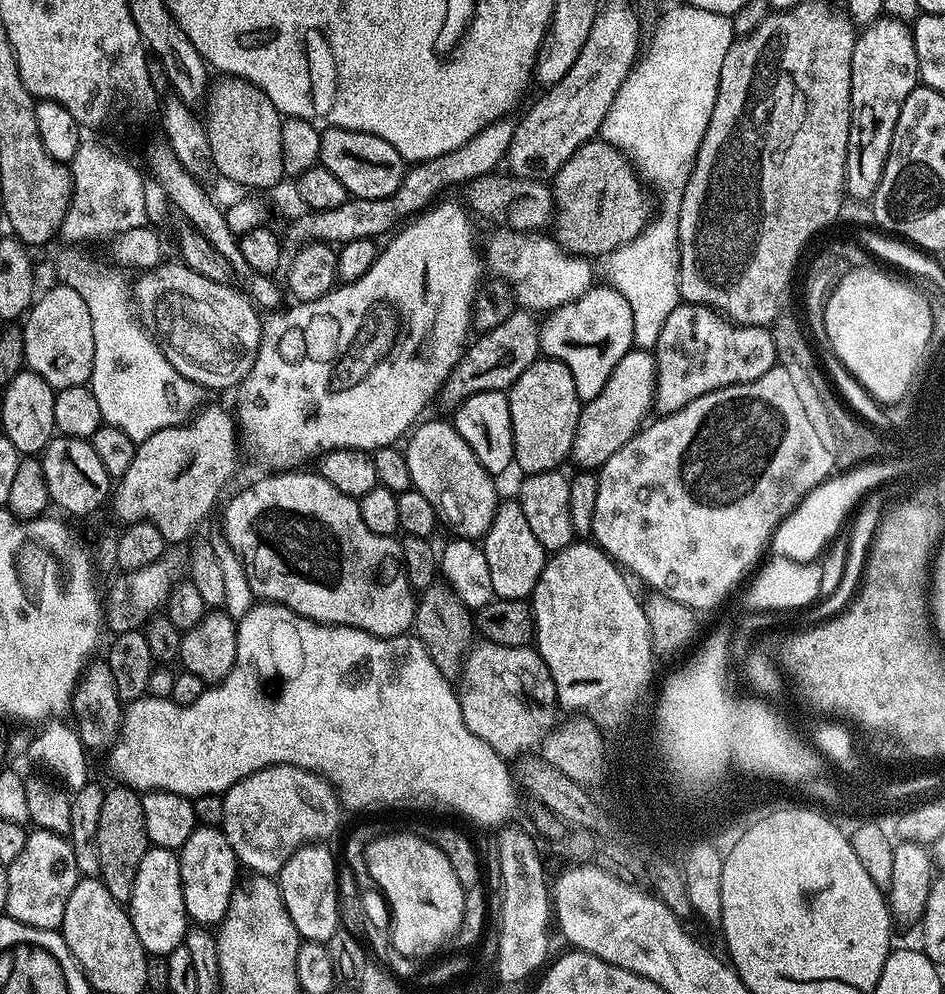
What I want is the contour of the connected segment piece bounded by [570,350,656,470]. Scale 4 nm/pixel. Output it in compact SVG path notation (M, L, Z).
M648 350L627 352L622 362L614 366L606 386L602 386L602 394L581 407L570 455L571 463L576 463L577 469L599 470L610 454L622 450L622 446L626 446L626 442L640 431L645 423L644 414L654 402L655 378L656 358Z

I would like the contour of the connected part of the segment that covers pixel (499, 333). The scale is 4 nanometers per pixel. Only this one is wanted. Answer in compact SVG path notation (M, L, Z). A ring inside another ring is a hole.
M514 310L498 326L494 326L494 330L477 335L465 347L463 356L440 386L438 404L440 402L442 407L455 410L462 401L474 394L504 392L511 388L512 383L540 355L540 330L537 317L528 310Z

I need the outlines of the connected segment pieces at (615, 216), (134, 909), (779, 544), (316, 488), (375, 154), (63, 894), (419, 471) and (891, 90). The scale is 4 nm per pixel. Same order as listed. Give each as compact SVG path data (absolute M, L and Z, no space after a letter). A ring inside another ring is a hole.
M587 140L556 171L550 187L556 224L554 239L571 255L607 257L609 252L623 244L631 244L649 222L650 208L648 212L640 178L628 157L605 140Z
M150 846L146 854L142 854L142 862L138 862L138 874L134 874L134 894L126 901L126 907L128 917L131 918L134 926L134 934L138 934L138 942L142 942L145 952L167 957L183 945L184 935L188 933L190 927L190 917L182 894L180 858L173 849Z
M887 458L881 460L881 464L874 464L878 462L864 462L859 466L850 467L818 485L777 526L776 532L770 541L771 551L777 556L785 556L794 563L810 563L815 561L828 548L830 543L837 536L841 535L850 513L868 495L865 489L872 489L872 484L884 480L885 477L893 477L898 473L897 461Z
M284 470L279 474L268 474L265 480L256 480L249 488L244 488L226 508L226 524L230 540L236 549L235 555L244 563L246 576L250 582L253 597L264 602L284 604L290 610L315 620L317 624L341 624L347 628L357 628L375 636L402 636L413 627L416 619L416 601L414 589L404 569L404 560L400 557L400 540L391 536L375 536L366 530L366 522L362 522L360 502L357 497L342 494L338 486L330 486L322 474L316 476L308 470Z
M325 127L320 134L320 158L319 163L342 186L346 186L349 197L361 200L381 200L398 190L406 171L406 161L382 138L374 134L366 134L358 130L346 130L345 128Z
M33 827L26 838L26 846L14 862L7 864L8 885L6 886L6 912L13 920L35 928L59 929L62 914L66 914L66 898L70 898L70 890L82 879L78 870L78 862L74 862L74 850L67 836L59 836L50 830Z
M427 420L417 423L411 429L410 435L407 437L407 440L409 439L408 448L403 449L406 466L410 466L412 488L422 493L436 507L439 519L443 523L445 520L456 531L453 533L457 537L479 541L488 533L489 526L494 522L496 506L502 500L502 496L496 493L496 484L492 481L495 480L493 473L485 470L482 462L478 462L478 458L474 458L474 450L470 450L470 446L466 446L464 439L456 433L455 427L449 421L447 424L444 420Z
M884 14L874 23L867 25L857 35L852 59L852 117L850 118L850 138L848 153L844 167L846 192L853 200L871 201L876 192L878 182L882 178L882 170L886 166L886 158L890 154L890 142L894 138L894 126L898 126L898 114L902 102L906 102L906 94L921 83L918 54L914 46L911 27L905 21L896 20Z

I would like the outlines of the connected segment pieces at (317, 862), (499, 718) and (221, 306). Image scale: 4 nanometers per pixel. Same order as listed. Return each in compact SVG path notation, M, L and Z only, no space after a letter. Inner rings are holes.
M323 843L305 844L282 866L278 873L280 893L286 902L290 920L304 940L327 942L341 927L340 897L336 894L336 870L338 860Z
M477 643L464 658L458 695L470 734L478 734L486 746L505 758L531 753L535 749L532 747L537 747L558 723L556 683L546 662L532 646L507 648Z
M161 262L154 268L141 271L140 276L130 288L134 301L134 312L145 329L158 341L164 350L164 357L188 380L199 384L201 389L232 388L235 389L245 374L254 366L254 358L260 345L261 313L243 291L238 292L234 286L212 282L202 274L195 273L183 262L167 264Z

